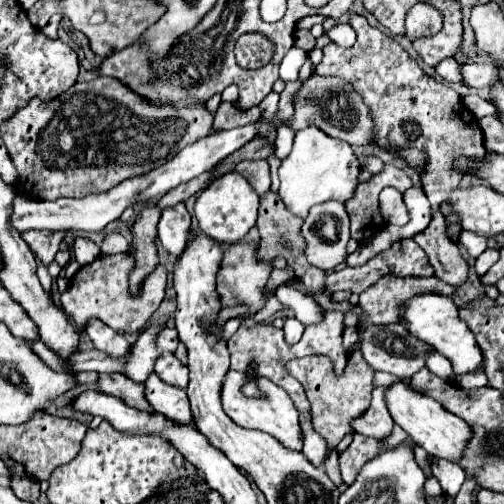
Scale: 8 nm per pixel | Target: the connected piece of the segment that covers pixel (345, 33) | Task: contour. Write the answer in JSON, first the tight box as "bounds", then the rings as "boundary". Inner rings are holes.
{"bounds":[325,24,355,48],"boundary":[[[335,24],[333,28],[325,30],[325,34],[343,48],[351,48],[355,44],[355,30],[349,24]]]}

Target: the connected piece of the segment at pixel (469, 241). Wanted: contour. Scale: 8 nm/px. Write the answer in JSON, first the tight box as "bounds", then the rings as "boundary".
{"bounds":[461,230,487,258],"boundary":[[[463,230],[463,232],[461,232],[461,246],[463,246],[465,250],[469,250],[469,254],[471,254],[473,258],[477,258],[481,252],[487,250],[487,238]]]}

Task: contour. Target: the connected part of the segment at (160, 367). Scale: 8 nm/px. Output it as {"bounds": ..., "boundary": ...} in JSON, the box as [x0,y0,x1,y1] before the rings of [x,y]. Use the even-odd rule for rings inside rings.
{"bounds":[155,352,189,388],"boundary":[[[163,352],[155,364],[155,372],[157,376],[171,384],[171,386],[179,386],[179,388],[187,388],[187,382],[189,382],[189,372],[187,372],[187,366],[183,366],[175,354],[171,352]]]}

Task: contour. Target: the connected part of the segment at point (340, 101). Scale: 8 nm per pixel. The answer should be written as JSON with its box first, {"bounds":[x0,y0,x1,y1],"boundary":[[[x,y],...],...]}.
{"bounds":[273,74,375,146],"boundary":[[[311,74],[303,86],[297,90],[293,100],[295,114],[289,120],[275,120],[273,126],[279,128],[281,124],[287,124],[293,128],[293,132],[299,132],[301,128],[307,128],[309,124],[321,128],[331,138],[339,138],[343,142],[349,142],[353,146],[369,146],[375,144],[373,136],[373,118],[369,116],[369,108],[361,100],[361,94],[355,92],[355,88],[337,76],[319,76]]]}

